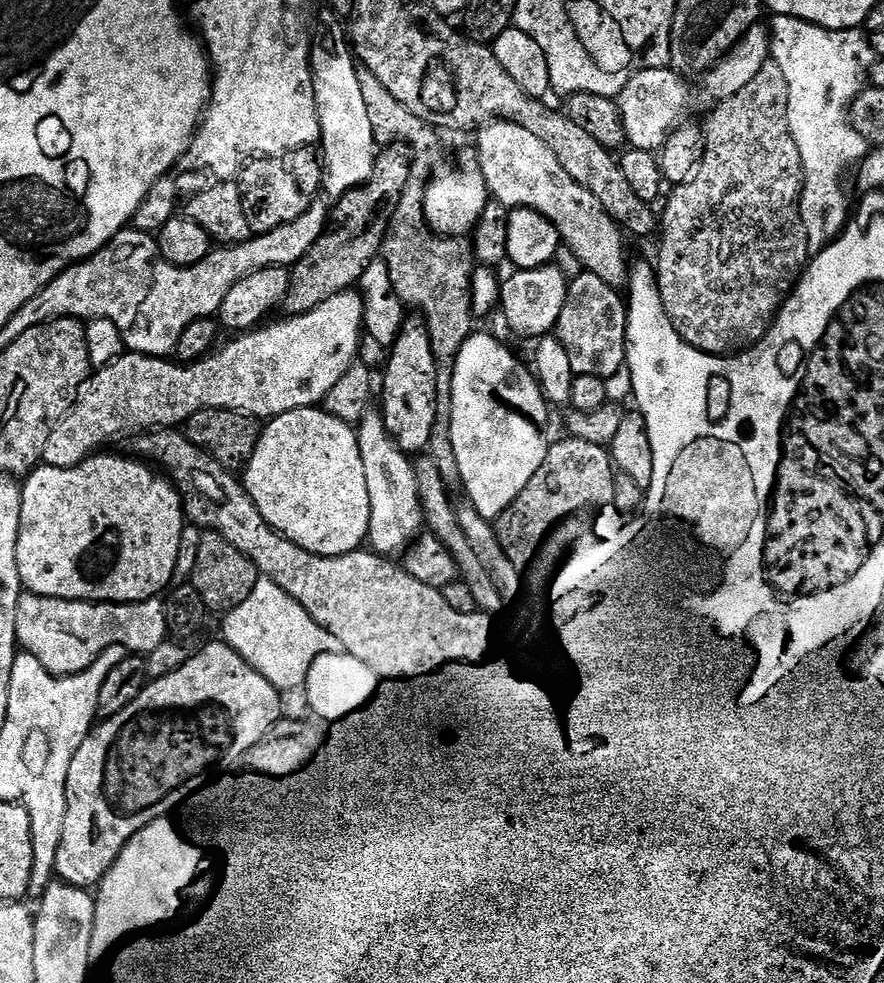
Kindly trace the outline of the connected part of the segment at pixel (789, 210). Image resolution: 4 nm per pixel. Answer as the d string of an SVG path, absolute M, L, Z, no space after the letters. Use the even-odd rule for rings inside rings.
M769 58L750 78L750 82L746 82L741 88L729 91L721 100L724 101L709 114L708 121L702 124L702 155L692 175L687 180L679 181L673 187L676 189L669 194L668 205L665 206L664 212L662 208L662 219L658 224L660 253L657 254L656 260L654 259L656 285L669 316L676 321L677 325L683 326L685 329L687 329L686 327L693 328L696 332L705 332L708 336L732 336L735 332L748 332L751 328L758 327L760 323L763 325L777 311L778 305L781 303L780 287L783 286L784 279L792 271L795 273L810 256L810 251L808 252L810 237L806 226L803 225L800 213L801 191L805 182L804 167L800 164L798 148L791 136L790 126L787 125L785 112L787 86L782 70L773 59Z

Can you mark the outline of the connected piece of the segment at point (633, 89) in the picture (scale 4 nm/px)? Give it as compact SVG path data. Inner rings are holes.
M637 67L618 95L620 117L624 123L627 143L634 148L656 150L663 145L669 132L677 125L688 104L688 84L672 68Z

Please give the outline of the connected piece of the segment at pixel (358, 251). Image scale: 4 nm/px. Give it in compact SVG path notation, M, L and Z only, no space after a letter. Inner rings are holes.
M393 141L384 147L377 153L370 179L337 197L333 210L331 208L329 211L329 224L323 234L291 267L282 305L287 315L309 312L334 294L351 289L379 255L388 220L397 208L412 167L411 148L403 141Z

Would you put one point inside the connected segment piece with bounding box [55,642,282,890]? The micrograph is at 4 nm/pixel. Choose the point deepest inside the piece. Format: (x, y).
(142, 757)

